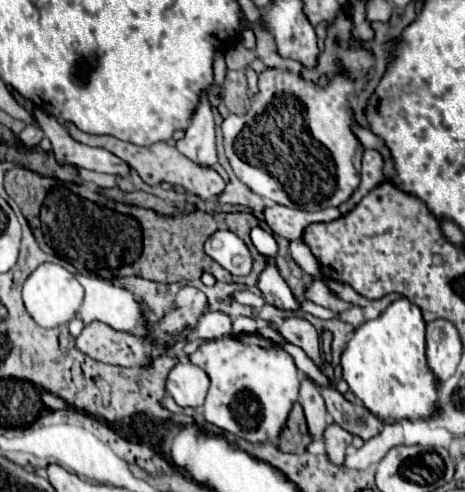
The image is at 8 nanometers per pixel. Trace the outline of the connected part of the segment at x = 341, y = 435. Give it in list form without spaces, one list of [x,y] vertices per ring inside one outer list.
[[[331,423],[325,429],[325,447],[327,447],[327,457],[341,465],[345,459],[345,449],[351,445],[351,433],[347,433],[345,429],[341,429],[337,423]]]

